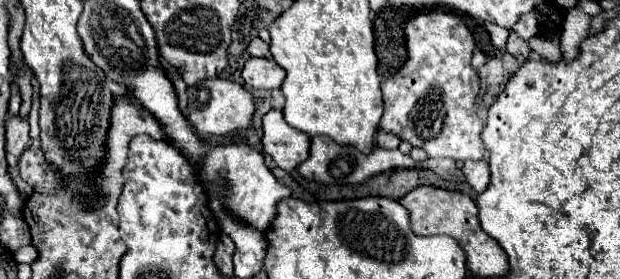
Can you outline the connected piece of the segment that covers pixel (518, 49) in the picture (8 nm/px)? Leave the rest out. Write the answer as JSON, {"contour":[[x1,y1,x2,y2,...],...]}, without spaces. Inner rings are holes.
{"contour":[[510,29,506,49,508,49,512,55,524,55,526,59,528,59,528,55,530,55,530,47,526,45,526,41,524,41,524,39,514,31,514,29]]}

